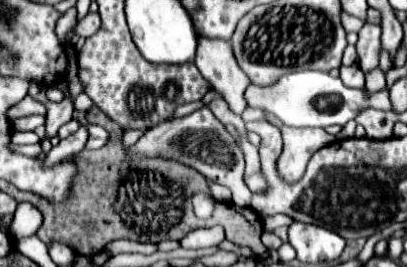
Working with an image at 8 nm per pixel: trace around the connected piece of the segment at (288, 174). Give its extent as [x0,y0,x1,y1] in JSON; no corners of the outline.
[267,114,335,182]

